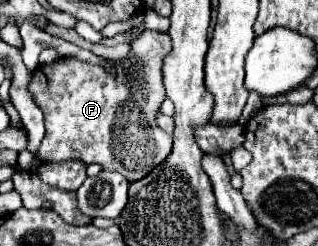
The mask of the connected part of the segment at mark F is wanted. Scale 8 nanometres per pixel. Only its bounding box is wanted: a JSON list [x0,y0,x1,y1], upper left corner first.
[30,31,172,181]

